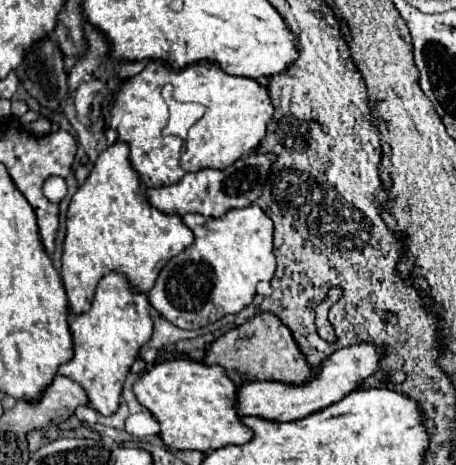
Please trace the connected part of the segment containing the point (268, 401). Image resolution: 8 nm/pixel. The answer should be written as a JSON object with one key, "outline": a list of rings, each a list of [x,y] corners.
{"outline":[[[357,344],[331,354],[321,364],[321,372],[315,374],[313,380],[307,384],[291,386],[281,382],[247,382],[237,390],[235,410],[239,416],[259,416],[273,422],[293,422],[293,420],[305,418],[311,412],[317,412],[321,408],[327,408],[339,402],[343,396],[353,392],[363,378],[375,374],[379,356],[381,354],[373,344]]]}

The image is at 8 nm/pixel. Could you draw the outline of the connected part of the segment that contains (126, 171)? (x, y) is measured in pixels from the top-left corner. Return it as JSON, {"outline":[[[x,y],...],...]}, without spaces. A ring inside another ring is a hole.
{"outline":[[[115,142],[95,162],[87,182],[75,192],[67,210],[61,254],[61,278],[69,298],[69,312],[83,314],[97,282],[109,274],[123,274],[131,292],[149,292],[161,268],[193,244],[193,232],[177,214],[163,214],[149,206],[137,172],[129,162],[129,148]]]}

